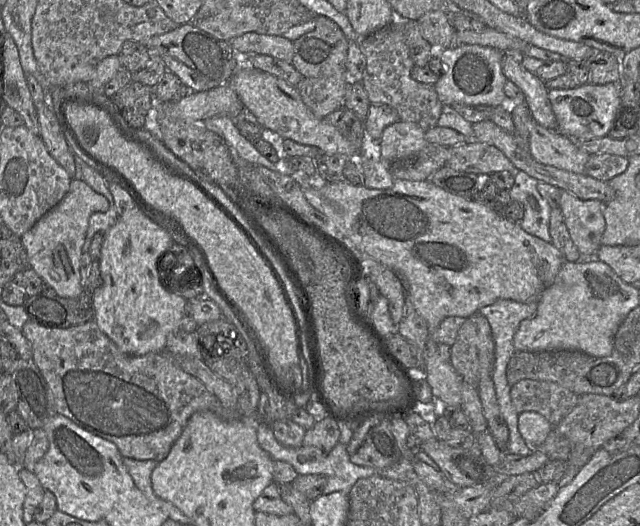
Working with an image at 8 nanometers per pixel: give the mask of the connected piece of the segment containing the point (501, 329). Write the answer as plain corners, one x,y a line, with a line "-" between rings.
500,299
494,304
482,307
478,313
484,316
491,327
495,343
495,364
491,373
500,412
509,413
511,402
506,369
515,352
514,335
520,322
532,318
537,310
538,301
521,303
509,299

